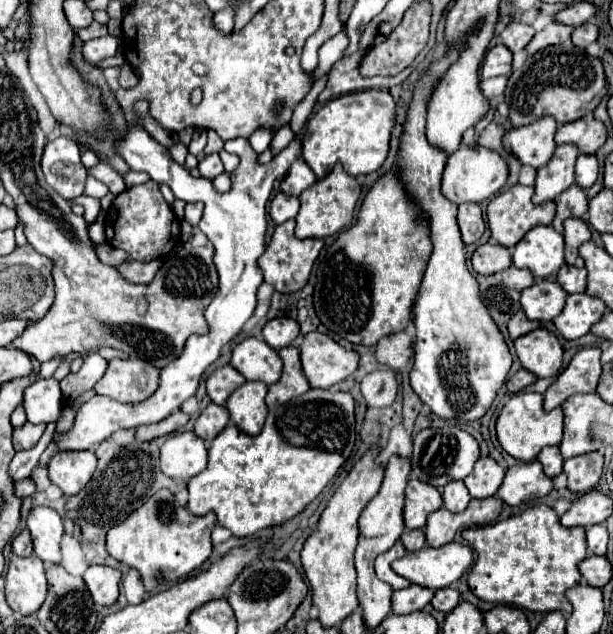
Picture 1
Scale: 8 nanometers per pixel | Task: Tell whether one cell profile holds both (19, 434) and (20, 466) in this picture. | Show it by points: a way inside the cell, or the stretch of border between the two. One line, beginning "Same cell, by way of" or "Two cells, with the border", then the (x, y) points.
Two cells, with the border (17, 452), (23, 450), (30, 450), (34, 448), (38, 441), (41, 439), (41, 437), (44, 435), (47, 426), (46, 424)

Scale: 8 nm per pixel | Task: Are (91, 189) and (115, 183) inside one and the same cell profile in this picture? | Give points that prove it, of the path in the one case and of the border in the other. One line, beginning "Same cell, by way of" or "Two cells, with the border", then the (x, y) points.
Two cells, with the border (89, 176), (95, 177), (96, 179), (98, 179), (98, 181), (105, 183), (108, 186), (109, 194)

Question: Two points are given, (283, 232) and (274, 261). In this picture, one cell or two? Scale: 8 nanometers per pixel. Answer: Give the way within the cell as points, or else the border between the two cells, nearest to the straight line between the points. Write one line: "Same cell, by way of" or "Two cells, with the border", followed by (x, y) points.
Same cell, by way of (273, 256)

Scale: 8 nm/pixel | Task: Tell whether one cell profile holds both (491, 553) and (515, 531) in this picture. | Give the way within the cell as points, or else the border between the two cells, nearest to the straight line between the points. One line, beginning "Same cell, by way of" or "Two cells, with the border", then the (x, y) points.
Same cell, by way of (505, 543)

